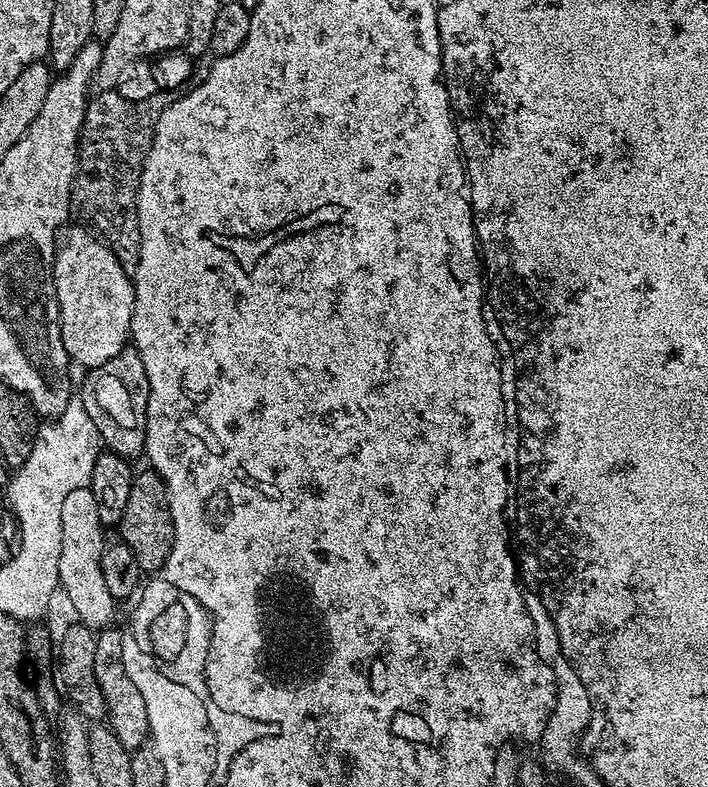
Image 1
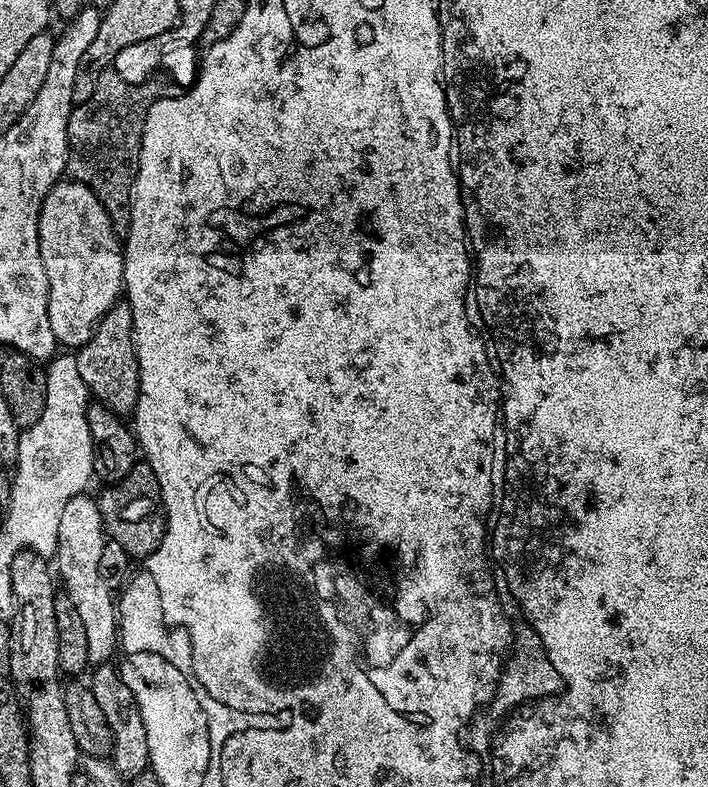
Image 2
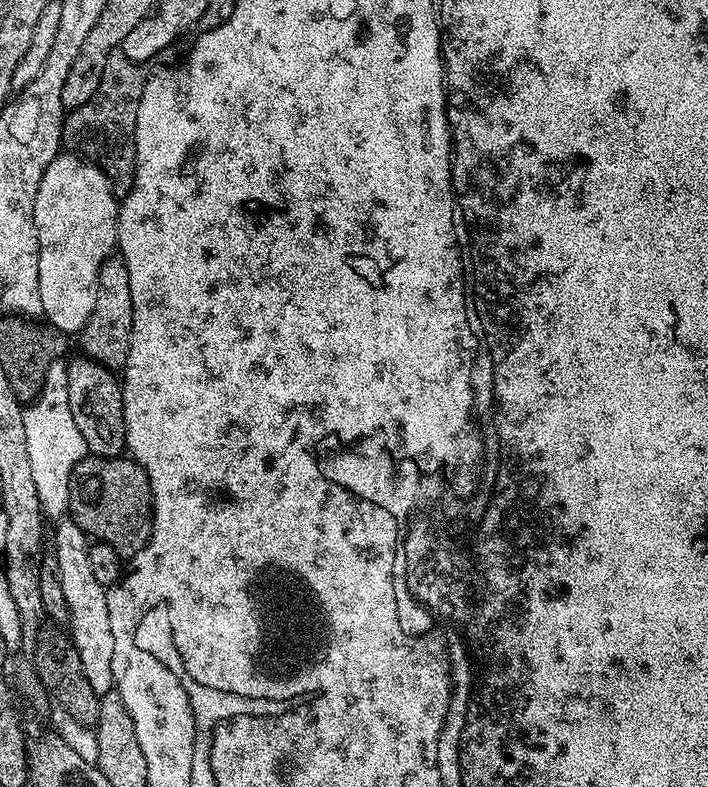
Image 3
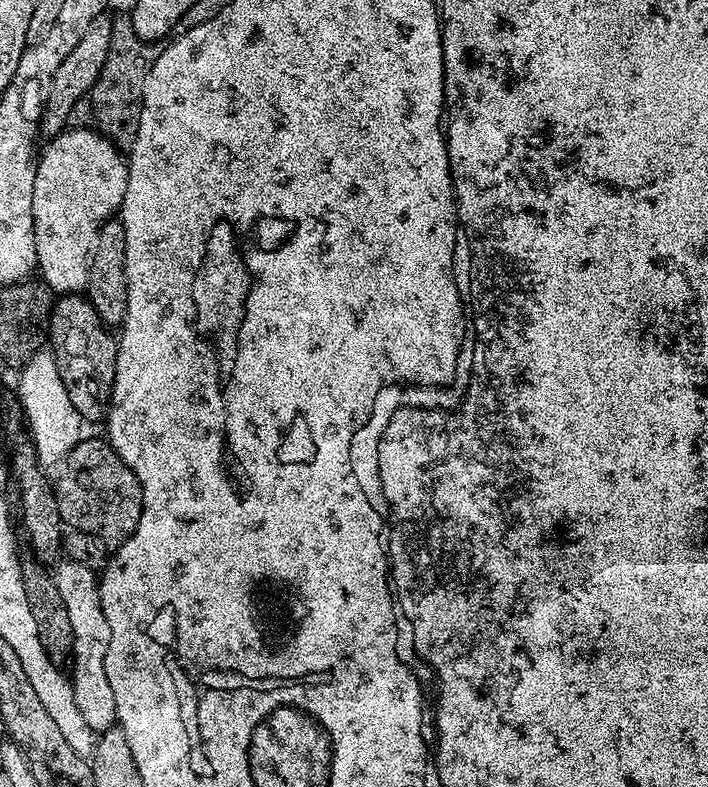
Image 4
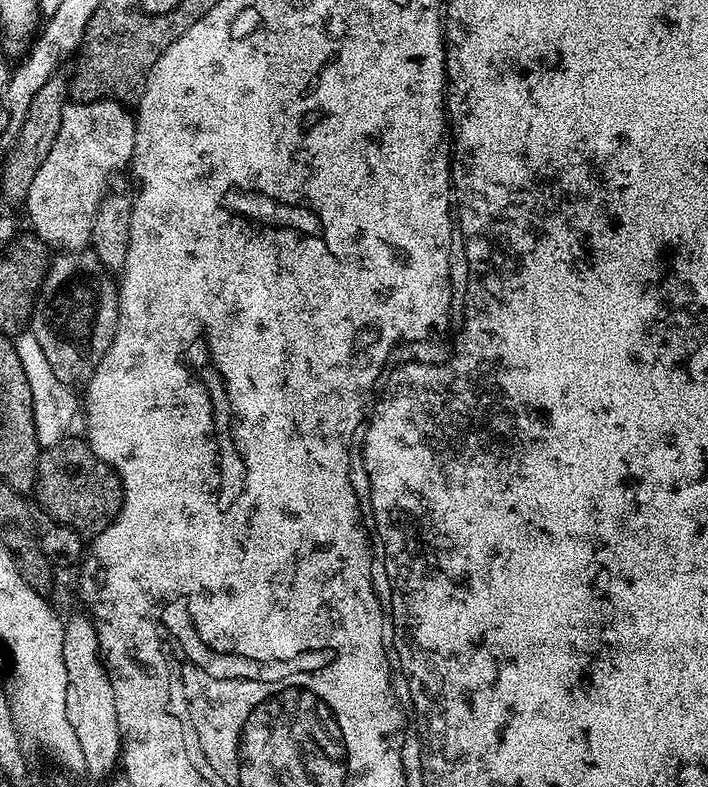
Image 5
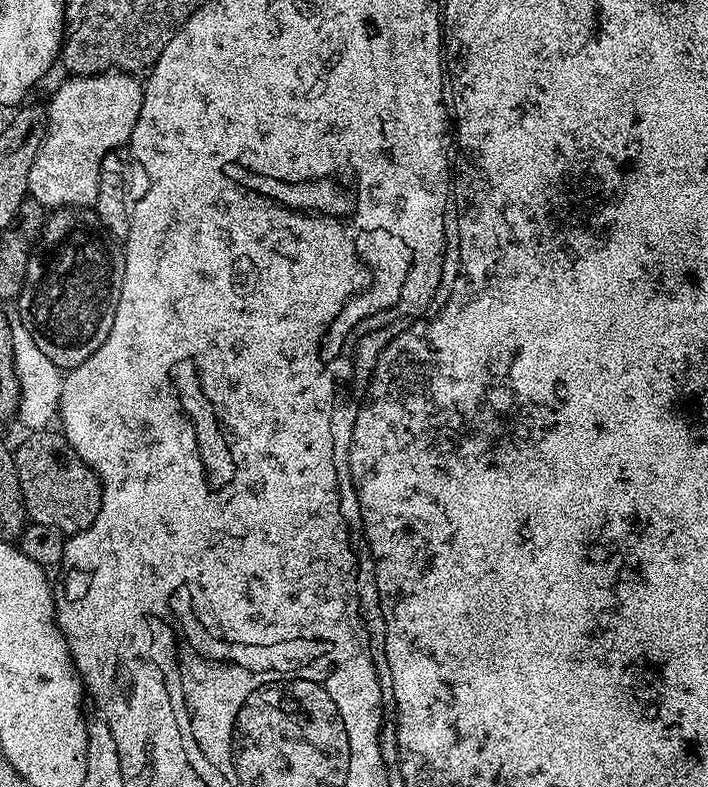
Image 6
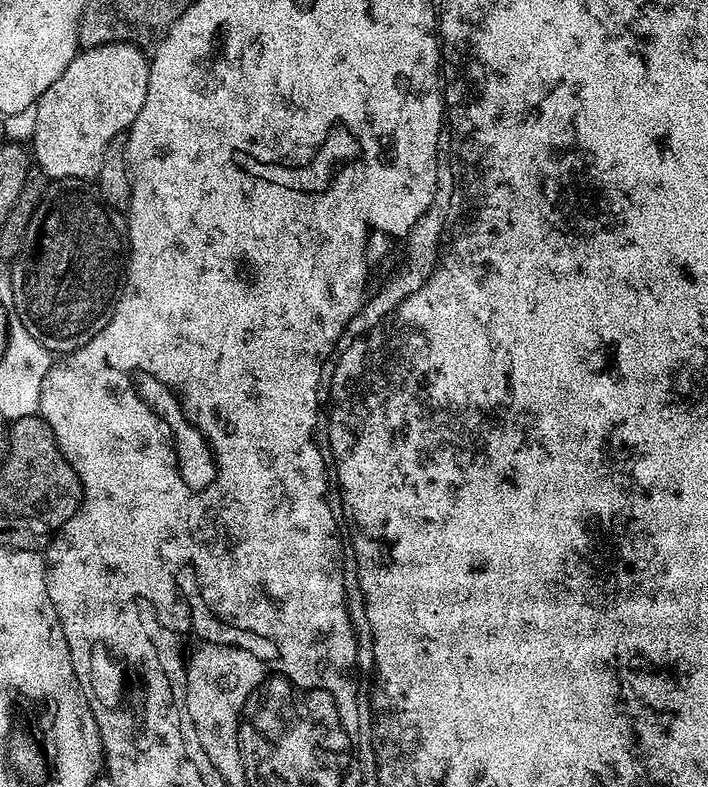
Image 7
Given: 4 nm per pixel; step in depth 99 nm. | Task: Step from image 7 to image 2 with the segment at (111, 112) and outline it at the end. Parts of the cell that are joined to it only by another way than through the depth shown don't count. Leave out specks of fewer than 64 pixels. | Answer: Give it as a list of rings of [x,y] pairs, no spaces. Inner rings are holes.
[[[61,178],[57,180],[56,185],[48,191],[46,198],[42,202],[42,210],[38,218],[38,242],[40,243],[40,253],[42,254],[42,266],[46,270],[46,282],[48,283],[50,330],[54,330],[54,338],[56,339],[57,345],[64,347],[65,344],[65,346],[68,347],[65,349],[78,350],[94,334],[94,330],[96,329],[96,325],[100,323],[100,319],[121,299],[122,289],[124,287],[124,250],[121,237],[116,235],[114,226],[102,206],[102,202],[98,202],[98,198],[92,188],[87,188],[82,182],[71,178]]]

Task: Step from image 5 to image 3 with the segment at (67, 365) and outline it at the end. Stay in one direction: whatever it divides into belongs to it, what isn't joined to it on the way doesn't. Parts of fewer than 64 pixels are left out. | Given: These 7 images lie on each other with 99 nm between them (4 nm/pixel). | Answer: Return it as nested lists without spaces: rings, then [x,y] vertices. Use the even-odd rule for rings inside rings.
[[[83,354],[77,356],[77,360],[67,361],[68,393],[70,414],[74,414],[74,422],[82,433],[82,442],[86,442],[88,452],[93,456],[120,456],[126,448],[121,381],[113,369],[102,366]]]

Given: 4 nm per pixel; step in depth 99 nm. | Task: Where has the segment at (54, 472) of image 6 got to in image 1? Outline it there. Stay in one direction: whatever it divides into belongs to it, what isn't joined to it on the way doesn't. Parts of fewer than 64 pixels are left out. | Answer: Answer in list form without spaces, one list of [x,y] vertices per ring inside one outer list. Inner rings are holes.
[[[145,470],[137,471],[132,477],[130,499],[126,502],[126,510],[122,510],[122,518],[118,525],[119,539],[130,550],[134,550],[134,558],[138,558],[141,573],[159,573],[163,569],[166,558],[172,549],[172,515],[168,505],[168,491],[164,480],[157,472]]]

